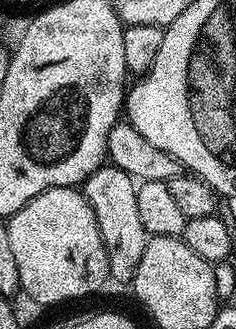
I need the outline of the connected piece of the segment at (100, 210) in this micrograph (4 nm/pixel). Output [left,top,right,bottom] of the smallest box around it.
[83,166,150,285]

